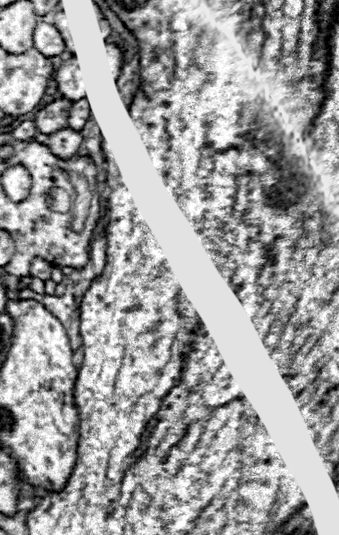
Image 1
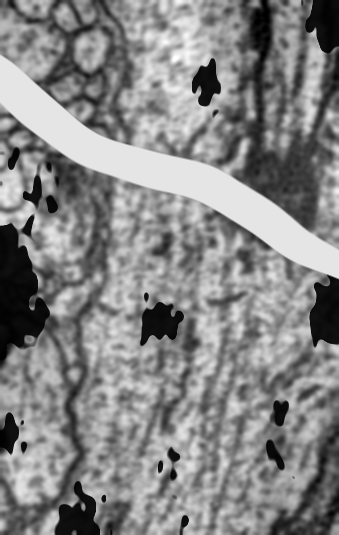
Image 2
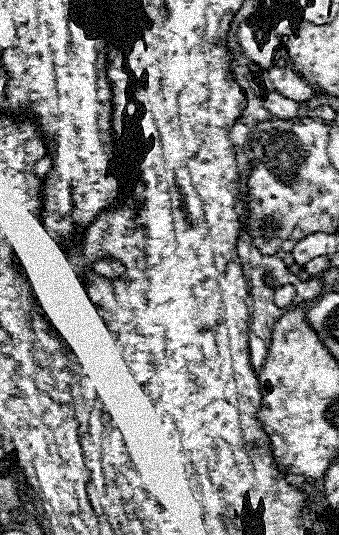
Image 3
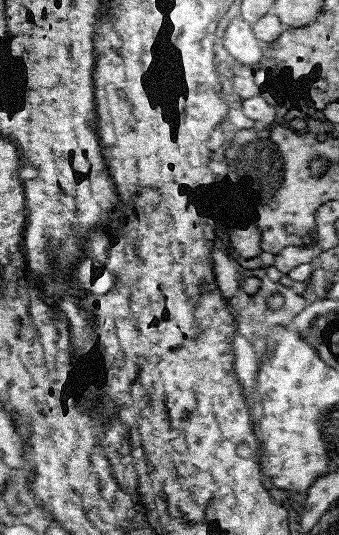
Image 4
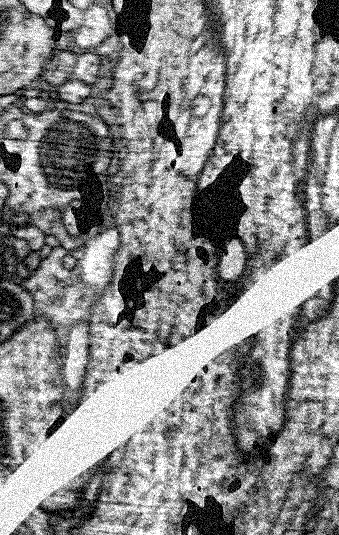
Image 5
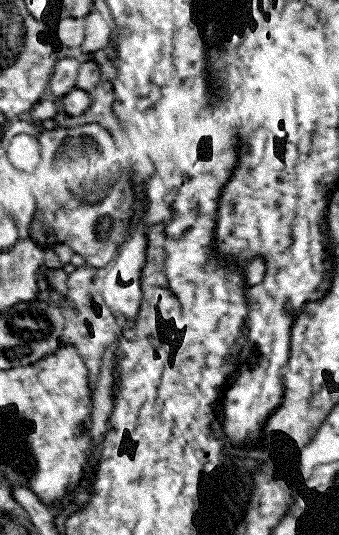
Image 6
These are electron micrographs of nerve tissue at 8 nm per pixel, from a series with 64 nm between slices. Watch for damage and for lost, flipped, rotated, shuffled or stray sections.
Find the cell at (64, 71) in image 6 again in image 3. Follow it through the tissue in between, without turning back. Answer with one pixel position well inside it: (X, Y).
(285, 83)

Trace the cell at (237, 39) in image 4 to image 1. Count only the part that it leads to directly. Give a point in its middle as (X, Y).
(75, 79)

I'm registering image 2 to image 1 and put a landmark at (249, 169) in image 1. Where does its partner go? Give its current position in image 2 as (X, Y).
(237, 148)

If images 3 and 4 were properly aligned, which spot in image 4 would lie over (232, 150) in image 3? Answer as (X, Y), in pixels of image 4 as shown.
(213, 162)

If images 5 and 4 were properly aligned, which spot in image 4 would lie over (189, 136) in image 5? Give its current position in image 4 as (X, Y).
(134, 154)

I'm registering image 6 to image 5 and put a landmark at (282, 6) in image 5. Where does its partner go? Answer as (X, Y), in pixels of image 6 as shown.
(299, 40)

